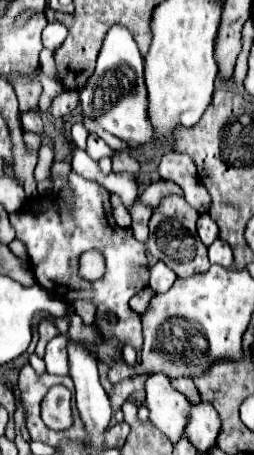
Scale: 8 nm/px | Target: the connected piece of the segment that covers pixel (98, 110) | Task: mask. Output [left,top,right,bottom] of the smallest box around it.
[78,26,152,148]

